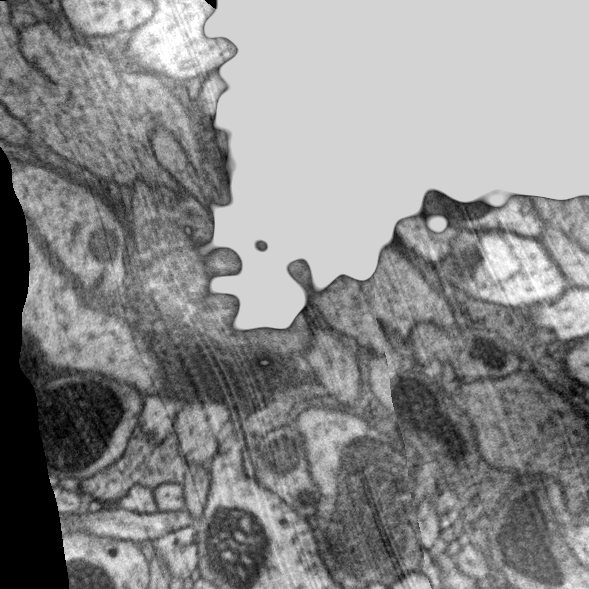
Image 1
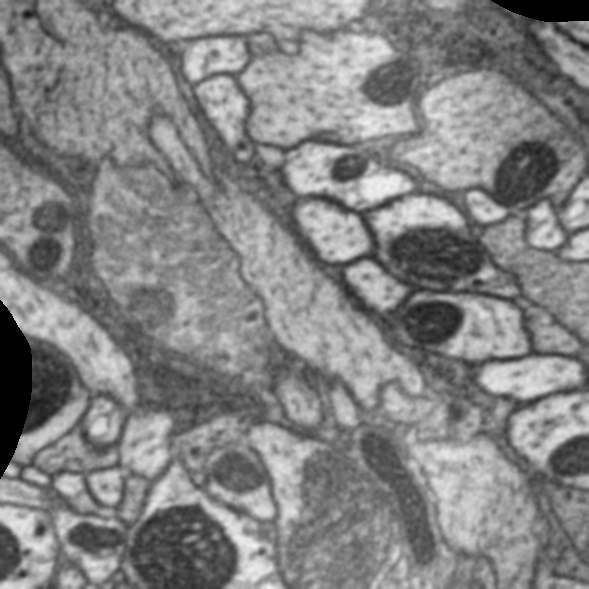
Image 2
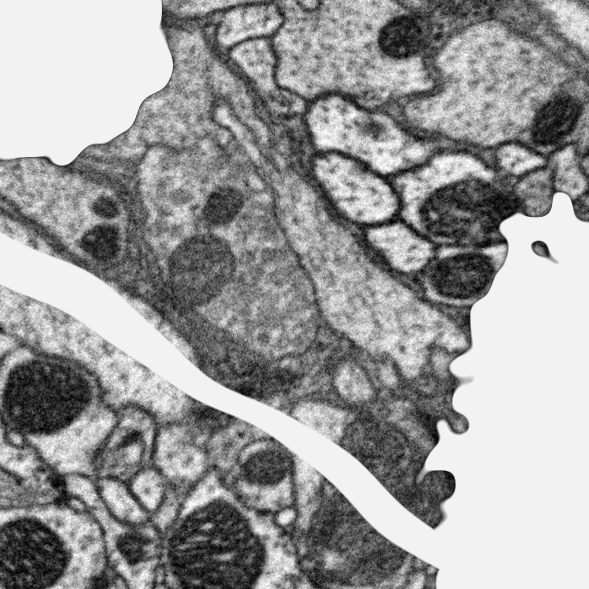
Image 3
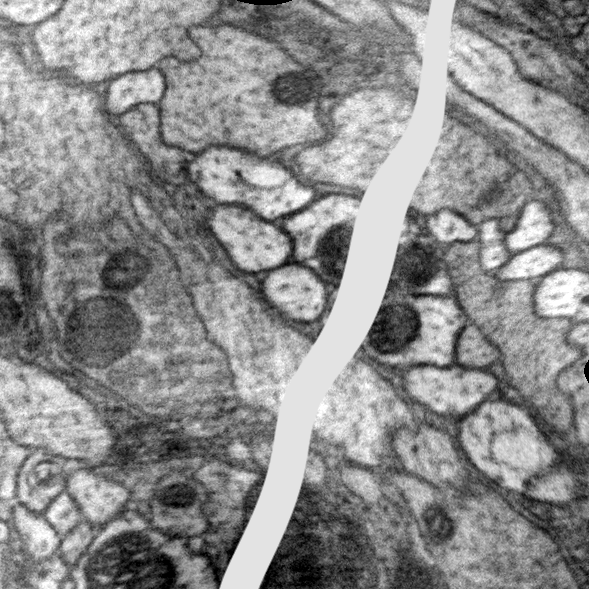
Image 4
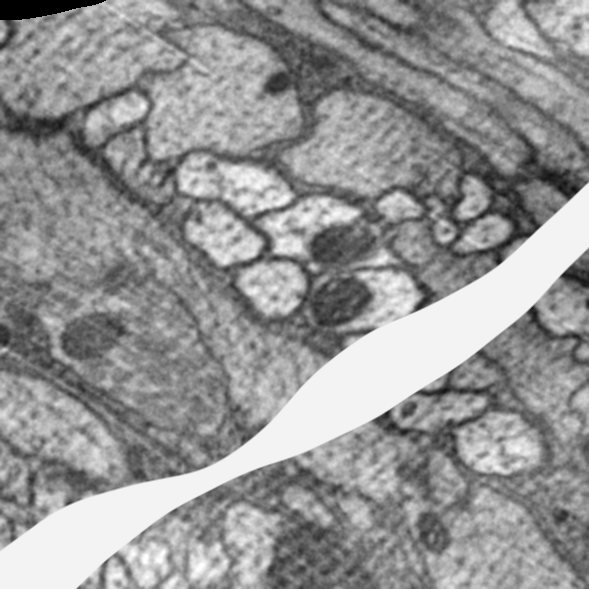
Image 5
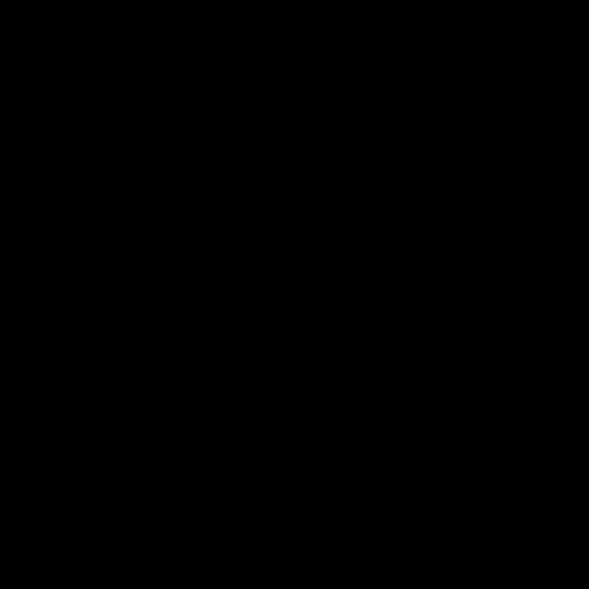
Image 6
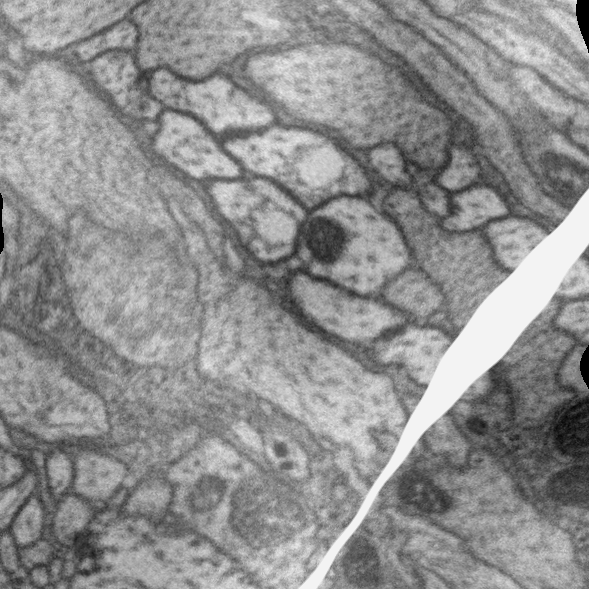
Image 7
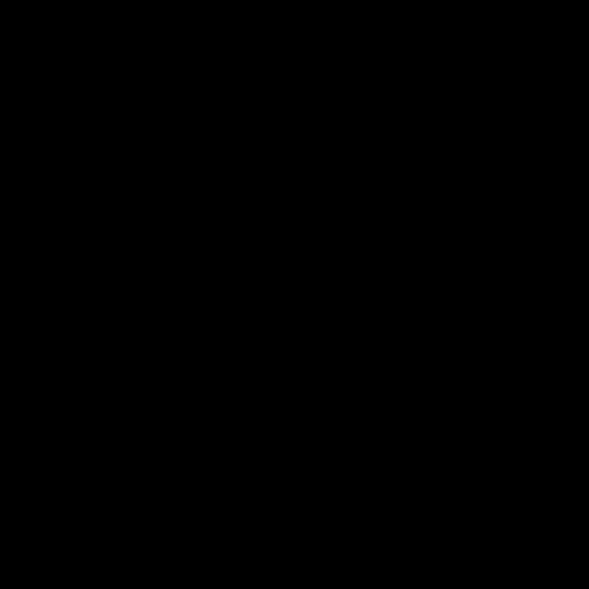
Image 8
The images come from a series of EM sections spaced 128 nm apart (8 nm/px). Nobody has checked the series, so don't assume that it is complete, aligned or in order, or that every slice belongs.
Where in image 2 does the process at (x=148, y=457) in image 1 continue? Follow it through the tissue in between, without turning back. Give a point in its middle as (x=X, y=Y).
(x=72, y=454)

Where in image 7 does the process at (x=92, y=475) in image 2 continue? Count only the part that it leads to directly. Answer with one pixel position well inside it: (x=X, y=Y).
(x=60, y=468)

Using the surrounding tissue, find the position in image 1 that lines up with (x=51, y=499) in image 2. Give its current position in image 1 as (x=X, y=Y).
(x=130, y=525)

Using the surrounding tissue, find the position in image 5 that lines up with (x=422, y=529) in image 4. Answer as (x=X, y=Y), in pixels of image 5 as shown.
(x=417, y=529)

